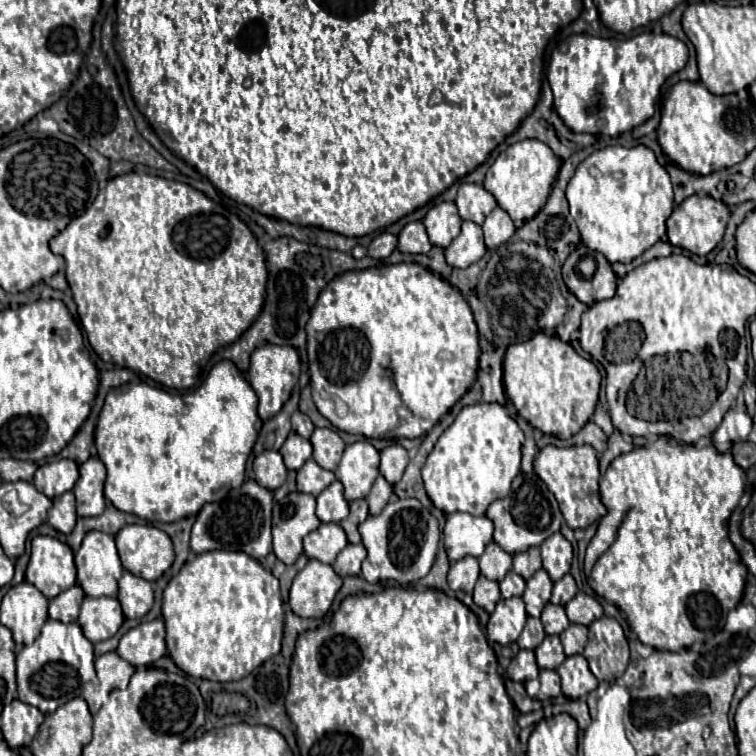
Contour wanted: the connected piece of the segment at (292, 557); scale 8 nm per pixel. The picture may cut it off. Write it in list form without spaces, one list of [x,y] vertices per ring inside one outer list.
[[[293,491],[273,507],[273,553],[283,563],[295,563],[303,553],[303,537],[321,521],[315,515],[315,497]]]

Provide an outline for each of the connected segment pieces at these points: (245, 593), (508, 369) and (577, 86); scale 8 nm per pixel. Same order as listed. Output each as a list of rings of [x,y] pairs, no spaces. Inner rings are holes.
[[[207,551],[187,561],[163,591],[167,651],[191,677],[239,681],[281,651],[284,608],[279,579],[243,551]]]
[[[537,333],[529,341],[507,347],[503,361],[503,383],[507,397],[513,401],[523,419],[543,433],[569,439],[591,419],[595,411],[601,373],[593,361],[581,357],[569,343]]]
[[[581,33],[567,37],[563,45],[553,49],[547,79],[553,89],[555,111],[571,131],[617,136],[645,123],[655,113],[661,85],[685,63],[687,45],[665,33],[641,33],[625,40]]]

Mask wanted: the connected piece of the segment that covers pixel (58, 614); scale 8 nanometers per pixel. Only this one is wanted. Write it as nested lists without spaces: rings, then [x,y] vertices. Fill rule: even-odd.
[[[79,585],[69,587],[67,591],[63,591],[61,595],[53,597],[49,601],[49,617],[63,621],[63,623],[75,621],[77,615],[79,615],[79,607],[81,607],[83,597],[85,597],[85,593]]]

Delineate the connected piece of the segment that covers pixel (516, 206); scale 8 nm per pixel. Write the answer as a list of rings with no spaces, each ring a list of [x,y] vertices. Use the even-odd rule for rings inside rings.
[[[523,139],[499,153],[495,163],[489,167],[483,185],[519,225],[523,221],[533,219],[533,215],[537,215],[537,211],[545,205],[545,199],[551,191],[551,183],[555,181],[557,171],[559,171],[559,159],[543,141]]]

